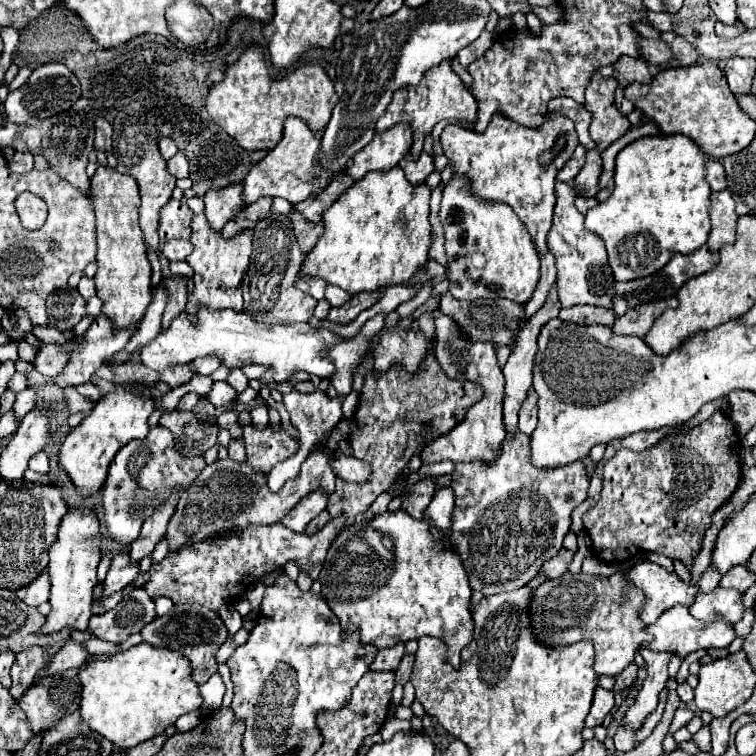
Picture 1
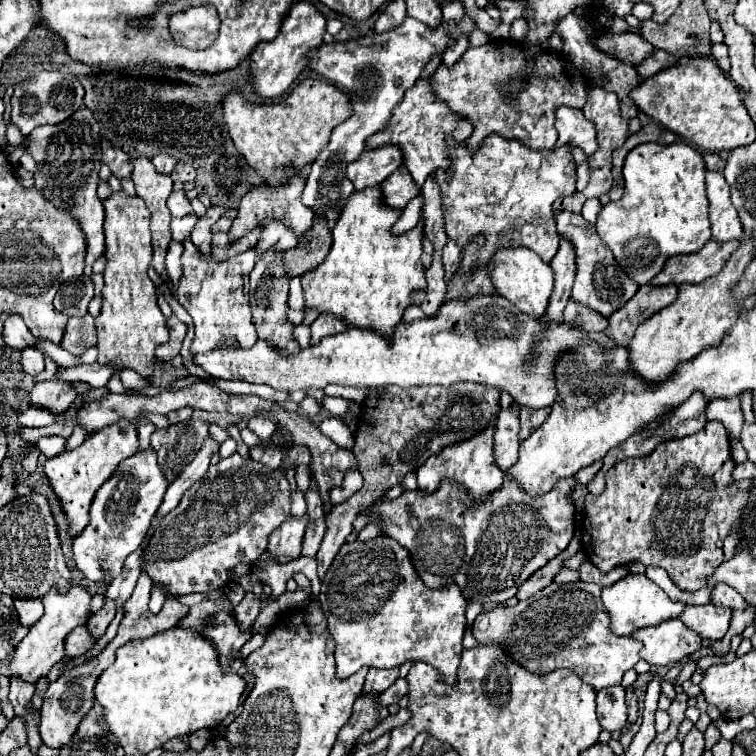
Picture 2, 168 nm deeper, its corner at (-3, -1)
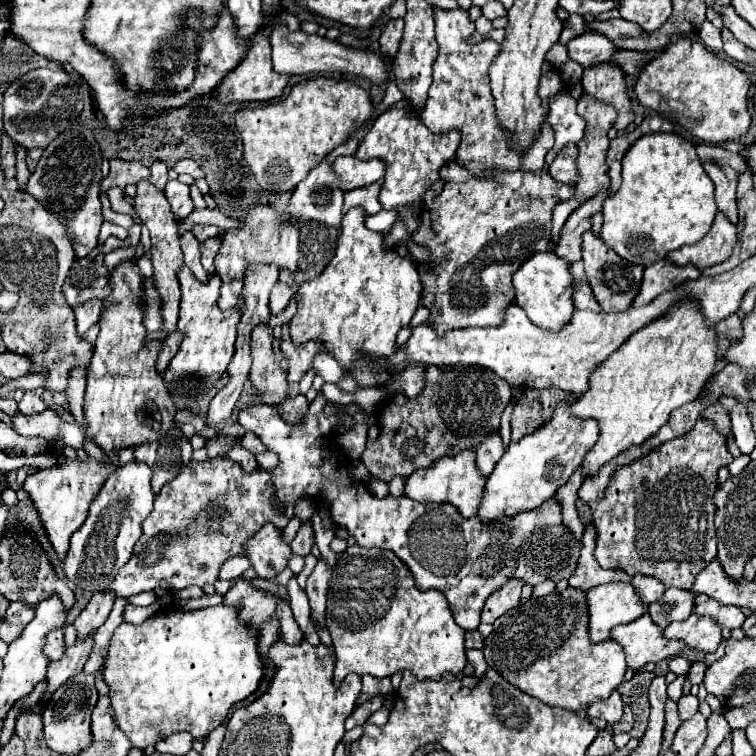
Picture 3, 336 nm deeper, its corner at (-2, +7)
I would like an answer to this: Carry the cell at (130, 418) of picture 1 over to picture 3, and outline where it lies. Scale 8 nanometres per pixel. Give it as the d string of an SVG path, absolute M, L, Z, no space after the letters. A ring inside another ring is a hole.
M86 457L86 461L62 459L62 463L58 467L40 469L38 473L30 475L24 481L22 489L28 493L28 499L32 499L34 507L38 511L40 523L44 527L44 533L48 535L48 541L52 543L58 559L66 557L68 539L72 537L74 531L78 531L84 525L92 499L98 495L102 483L106 481L106 477L110 473L114 473L114 469L116 469L116 465L112 465L112 463L102 465L94 457Z

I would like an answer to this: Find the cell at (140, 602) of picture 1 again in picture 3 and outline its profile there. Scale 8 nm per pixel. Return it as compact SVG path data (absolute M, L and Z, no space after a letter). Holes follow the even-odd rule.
M52 629L46 635L46 645L44 645L44 653L50 661L56 661L64 655L64 631L62 629Z

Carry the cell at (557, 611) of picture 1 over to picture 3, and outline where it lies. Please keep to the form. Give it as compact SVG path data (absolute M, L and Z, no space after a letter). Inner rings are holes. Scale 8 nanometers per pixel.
M568 587L564 593L550 593L540 599L528 599L524 605L518 605L514 611L508 611L494 621L494 631L484 639L484 657L490 669L500 673L510 685L518 687L530 697L536 697L552 707L582 711L588 709L590 703L606 699L622 683L626 671L622 647L610 639L596 645L590 643L586 623L588 607L586 593L582 591L570 591Z

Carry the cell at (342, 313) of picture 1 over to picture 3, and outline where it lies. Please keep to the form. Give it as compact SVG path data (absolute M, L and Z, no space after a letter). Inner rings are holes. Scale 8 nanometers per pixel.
M282 341L280 345L282 353L288 359L288 381L298 383L312 367L312 359L314 355L320 351L318 343L306 343L306 347L294 347L294 343L290 341Z

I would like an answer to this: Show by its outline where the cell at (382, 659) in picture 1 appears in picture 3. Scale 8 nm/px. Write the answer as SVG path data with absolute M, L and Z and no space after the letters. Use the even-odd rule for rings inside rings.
M364 675L362 677L362 693L358 697L358 705L362 705L364 701L376 697L376 695L390 695L394 693L392 689L392 683L390 679L376 679L376 677L370 677L370 675Z

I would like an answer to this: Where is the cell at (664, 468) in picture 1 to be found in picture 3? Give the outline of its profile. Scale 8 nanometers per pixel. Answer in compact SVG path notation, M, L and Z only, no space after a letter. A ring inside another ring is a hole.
M698 419L694 429L684 437L666 441L656 447L646 459L624 467L614 473L604 499L590 503L594 513L594 525L598 529L596 561L604 569L624 567L626 573L646 575L662 581L666 587L690 589L696 575L716 557L716 531L714 531L714 487L718 487L718 469L732 461L732 453L726 447L726 439L710 427L704 419Z

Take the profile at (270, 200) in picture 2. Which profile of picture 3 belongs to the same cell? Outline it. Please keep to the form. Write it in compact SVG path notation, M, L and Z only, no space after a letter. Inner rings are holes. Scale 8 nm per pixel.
M256 205L248 207L246 215L242 217L244 227L240 231L230 231L224 233L222 237L222 247L220 253L214 259L214 275L222 279L222 289L220 289L220 299L218 307L222 311L226 309L240 309L244 311L244 279L246 271L252 263L266 263L266 265L276 265L278 269L286 271L298 271L298 223L278 223L282 217L282 211L274 209L272 205Z

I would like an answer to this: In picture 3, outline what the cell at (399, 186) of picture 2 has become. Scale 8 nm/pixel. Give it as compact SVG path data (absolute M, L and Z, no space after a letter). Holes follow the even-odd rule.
M378 185L360 187L358 191L348 191L344 195L344 213L352 207L362 207L366 215L378 213L382 207L378 207Z

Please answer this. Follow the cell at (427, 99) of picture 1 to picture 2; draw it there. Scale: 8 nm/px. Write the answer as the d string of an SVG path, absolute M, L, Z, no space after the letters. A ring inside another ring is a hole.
M431 77L419 79L415 87L405 91L403 101L399 103L399 109L395 109L395 115L391 117L391 127L387 131L379 131L379 135L371 135L369 149L381 147L381 145L399 145L403 149L403 163L409 169L415 183L423 185L427 175L435 173L435 169L447 167L447 137L453 137L455 141L465 141L473 131L473 123L461 115L455 115L449 105L435 95Z

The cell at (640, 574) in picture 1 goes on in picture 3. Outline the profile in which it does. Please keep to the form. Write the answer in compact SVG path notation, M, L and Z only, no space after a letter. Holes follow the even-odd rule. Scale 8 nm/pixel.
M608 583L586 593L588 601L588 635L592 643L606 641L610 629L636 621L646 609L638 601L632 585Z

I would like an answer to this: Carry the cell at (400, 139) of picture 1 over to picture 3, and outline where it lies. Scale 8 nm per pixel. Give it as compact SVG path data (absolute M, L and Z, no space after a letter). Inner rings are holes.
M338 157L332 163L332 169L338 175L338 181L340 181L338 187L342 191L366 187L382 179L382 163L360 161L356 157Z

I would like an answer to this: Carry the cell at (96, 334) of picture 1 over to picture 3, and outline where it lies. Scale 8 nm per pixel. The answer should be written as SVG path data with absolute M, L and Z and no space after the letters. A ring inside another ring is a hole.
M26 391L22 401L18 403L18 411L22 415L36 415L36 413L46 411L46 405L44 405L44 401L34 391Z

